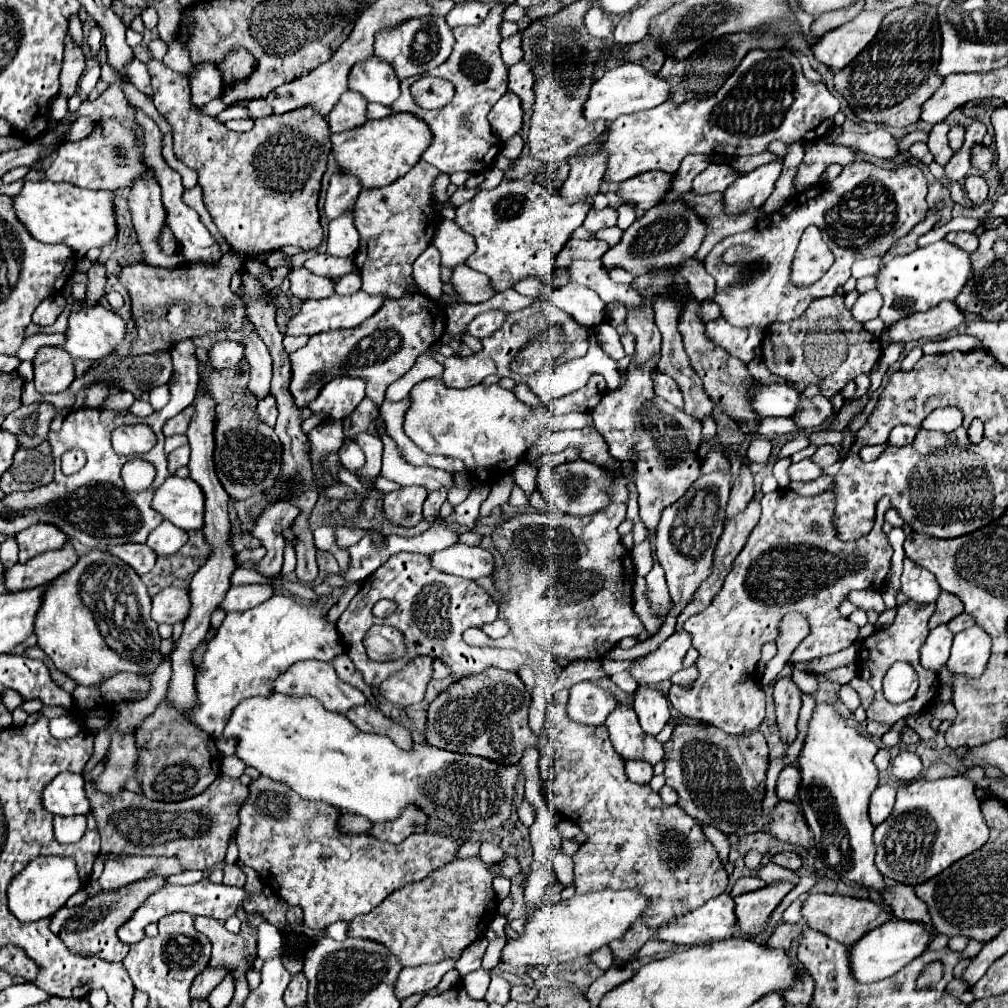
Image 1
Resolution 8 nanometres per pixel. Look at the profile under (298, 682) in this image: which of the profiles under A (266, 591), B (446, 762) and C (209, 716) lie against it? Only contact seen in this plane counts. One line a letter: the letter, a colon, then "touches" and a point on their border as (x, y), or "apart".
A: apart
B: touches (313, 697)
C: touches (296, 663)

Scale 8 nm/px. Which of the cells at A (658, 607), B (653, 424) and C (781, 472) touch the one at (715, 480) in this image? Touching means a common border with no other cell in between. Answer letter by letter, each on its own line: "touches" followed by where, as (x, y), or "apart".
A: touches (667, 587)
B: touches (674, 503)
C: apart

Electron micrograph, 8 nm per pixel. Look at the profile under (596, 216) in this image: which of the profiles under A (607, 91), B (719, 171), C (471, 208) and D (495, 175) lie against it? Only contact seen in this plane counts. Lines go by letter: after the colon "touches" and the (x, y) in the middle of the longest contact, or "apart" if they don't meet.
A: apart
B: apart
C: touches (586, 215)
D: apart

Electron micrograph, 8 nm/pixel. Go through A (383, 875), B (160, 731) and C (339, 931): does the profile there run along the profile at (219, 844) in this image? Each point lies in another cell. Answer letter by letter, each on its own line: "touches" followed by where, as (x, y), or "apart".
A: touches (240, 809)
B: touches (182, 799)
C: apart

